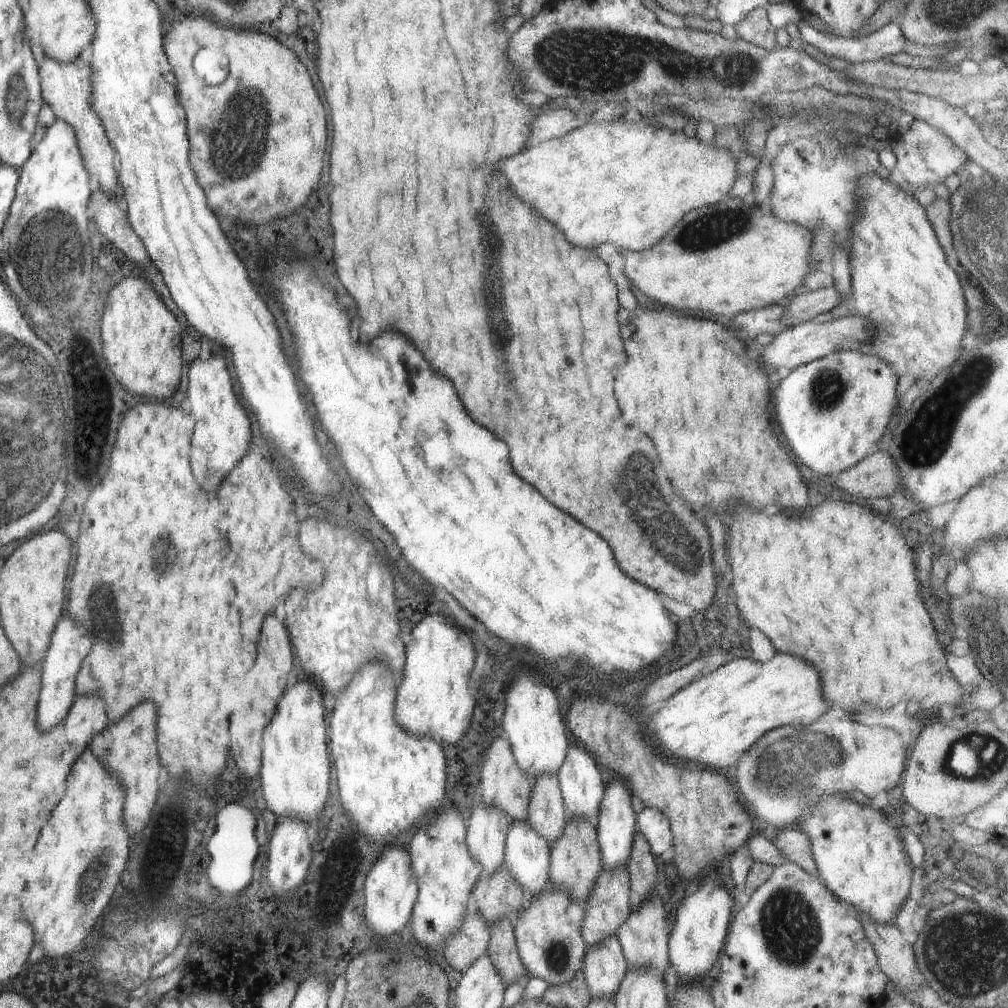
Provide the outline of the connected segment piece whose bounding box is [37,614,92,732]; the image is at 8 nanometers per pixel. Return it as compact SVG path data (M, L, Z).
M70 614L61 618L54 630L49 650L40 662L42 680L41 694L37 705L38 730L48 732L50 728L54 728L68 716L68 710L74 704L74 686L77 686L74 684L74 678L77 678L82 662L85 660L86 654L90 652L90 644L92 644L92 640L90 640L86 628L76 626L74 618L70 618Z

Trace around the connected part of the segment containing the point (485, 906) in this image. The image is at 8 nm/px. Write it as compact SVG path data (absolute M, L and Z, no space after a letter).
M502 864L494 874L480 876L472 888L468 912L480 914L486 924L500 918L514 918L525 904L522 886L512 878L508 868Z

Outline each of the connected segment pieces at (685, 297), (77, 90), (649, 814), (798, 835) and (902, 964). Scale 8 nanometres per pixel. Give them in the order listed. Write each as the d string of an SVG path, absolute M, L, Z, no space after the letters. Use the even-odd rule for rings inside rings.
M726 196L726 198L716 204L696 208L696 210L691 210L688 214L684 214L682 220L680 220L654 248L640 252L622 250L622 254L624 254L624 258L626 258L626 262L624 262L624 274L630 278L630 282L632 282L642 294L646 294L648 298L656 300L658 304L668 306L668 308L672 308L672 310L680 310L680 308L682 308L682 312L696 312L696 314L700 314L700 316L712 316L712 314L714 314L714 316L724 316L724 318L726 318L726 316L730 314L733 318L738 316L740 312L755 311L766 308L767 306L776 305L776 302L784 298L784 296L790 297L798 291L801 291L805 277L819 270L818 264L812 264L812 262L810 262L810 248L812 248L812 232L810 232L808 228L804 229L804 226L798 226L798 224L782 222L782 220L778 220L778 218L774 216L774 212L762 211L758 204L748 204L744 203L742 199Z
M43 53L39 55L38 66L41 71L42 98L45 98L47 105L52 108L55 118L68 122L74 128L86 170L90 171L90 176L94 176L96 187L106 192L108 196L116 197L120 192L118 192L118 180L114 172L112 146L102 126L102 120L92 110L92 102L90 102L92 66L79 57L74 58L72 62L58 62L56 58L48 58Z
M645 807L636 815L636 830L647 838L654 856L672 846L670 820L658 808Z
M797 826L780 828L778 836L772 838L772 844L784 854L784 858L796 863L808 874L817 875L815 860L812 857L810 838Z
M857 912L864 933L874 948L879 968L889 982L896 985L902 995L922 985L924 978L919 972L914 948L894 925L878 925L870 917Z

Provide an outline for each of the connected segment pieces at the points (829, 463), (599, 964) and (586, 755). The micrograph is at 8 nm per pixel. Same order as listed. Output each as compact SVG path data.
M838 351L824 358L795 368L778 382L774 392L774 406L778 426L798 460L818 474L830 474L835 478L839 473L866 458L876 443L884 436L890 416L896 408L896 372L875 353Z
M616 934L604 938L598 946L590 946L586 950L581 970L591 998L592 996L594 998L616 996L628 970Z
M580 744L568 746L568 752L562 762L562 766L555 775L558 778L562 799L566 813L570 818L588 818L594 826L598 820L598 808L604 798L604 786L606 781L602 779L600 770L596 767L594 756Z

